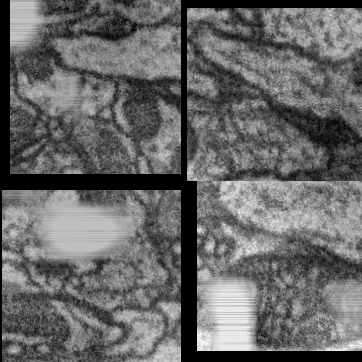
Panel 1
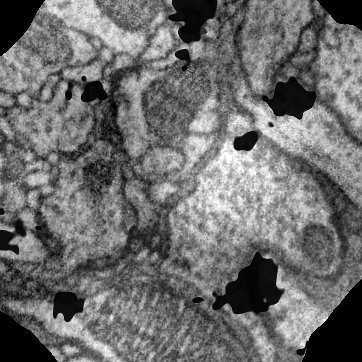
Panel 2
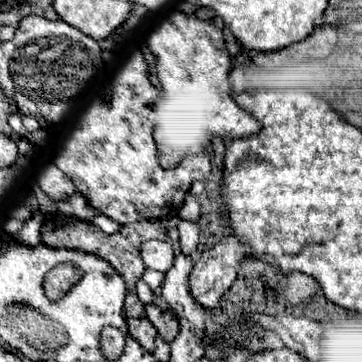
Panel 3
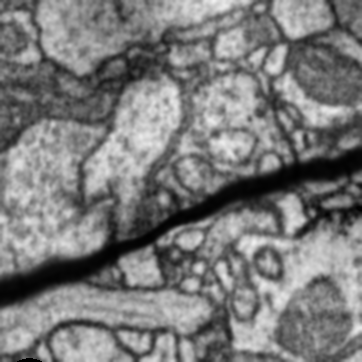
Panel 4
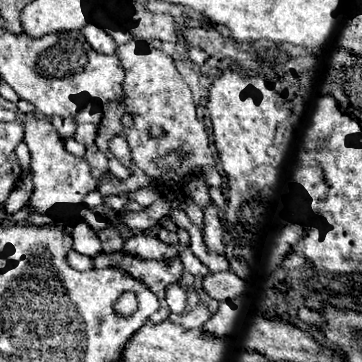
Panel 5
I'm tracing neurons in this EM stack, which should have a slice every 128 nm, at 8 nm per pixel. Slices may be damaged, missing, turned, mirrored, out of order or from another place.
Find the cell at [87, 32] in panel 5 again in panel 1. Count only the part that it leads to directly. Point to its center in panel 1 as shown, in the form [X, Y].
[96, 93]

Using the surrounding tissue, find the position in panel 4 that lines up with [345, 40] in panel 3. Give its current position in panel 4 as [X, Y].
[8, 72]

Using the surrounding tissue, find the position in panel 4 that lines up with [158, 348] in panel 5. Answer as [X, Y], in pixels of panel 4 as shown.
[214, 315]

